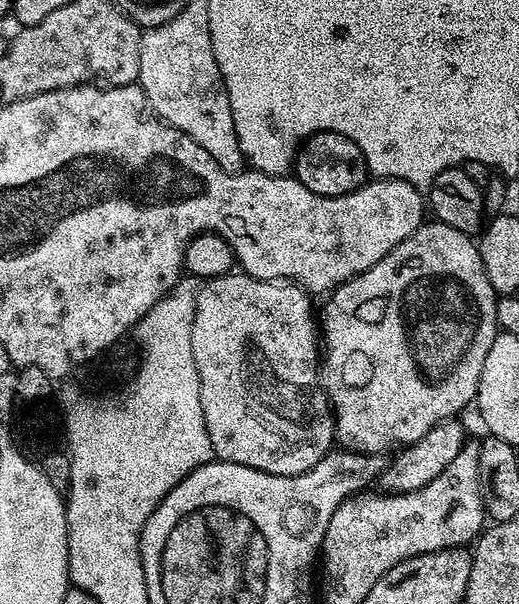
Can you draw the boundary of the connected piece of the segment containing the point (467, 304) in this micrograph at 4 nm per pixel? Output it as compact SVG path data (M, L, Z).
M437 220L427 221L416 233L408 236L408 240L392 248L392 252L388 252L384 260L372 264L372 268L336 287L326 300L326 307L320 310L320 342L324 347L324 357L320 362L320 381L326 397L330 399L330 409L334 412L334 433L345 449L356 450L360 454L385 455L386 450L408 447L419 442L428 431L436 428L436 424L461 415L461 410L475 401L488 350L500 331L496 320L499 295L494 293L492 284L488 284L477 241L471 235Z

